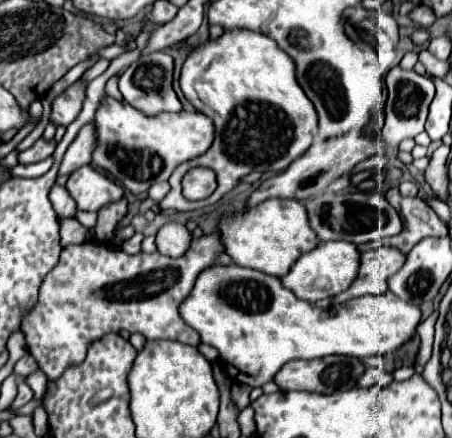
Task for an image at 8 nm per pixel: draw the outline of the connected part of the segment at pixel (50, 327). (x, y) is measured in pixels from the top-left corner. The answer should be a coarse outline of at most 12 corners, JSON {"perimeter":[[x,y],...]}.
{"perimeter":[[61,251],[21,331],[47,379],[105,333],[199,345],[179,317],[223,251]]}

